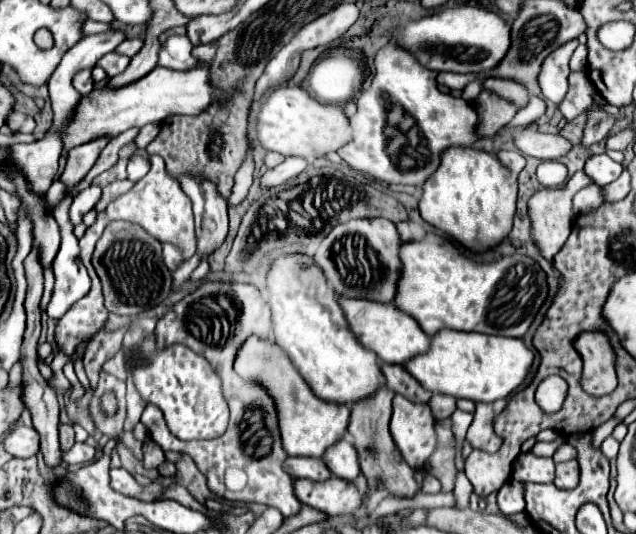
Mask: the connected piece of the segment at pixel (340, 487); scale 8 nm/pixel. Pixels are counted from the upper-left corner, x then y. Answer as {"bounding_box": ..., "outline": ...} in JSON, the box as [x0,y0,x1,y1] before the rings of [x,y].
{"bounding_box":[294,477,362,517],"outline":[[[332,477],[324,483],[316,483],[310,479],[294,481],[296,497],[330,517],[334,515],[352,515],[362,507],[362,495],[350,481]]]}

